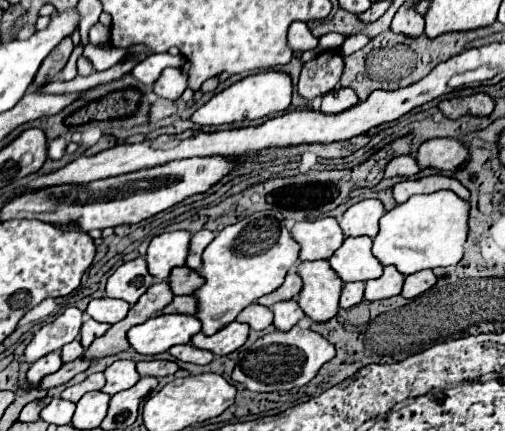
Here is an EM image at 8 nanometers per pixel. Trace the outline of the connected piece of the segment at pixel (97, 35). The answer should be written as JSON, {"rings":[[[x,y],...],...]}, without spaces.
{"rings":[[[95,23],[89,29],[89,43],[91,45],[99,45],[99,43],[107,43],[109,41],[109,29],[103,27],[101,23]]]}

